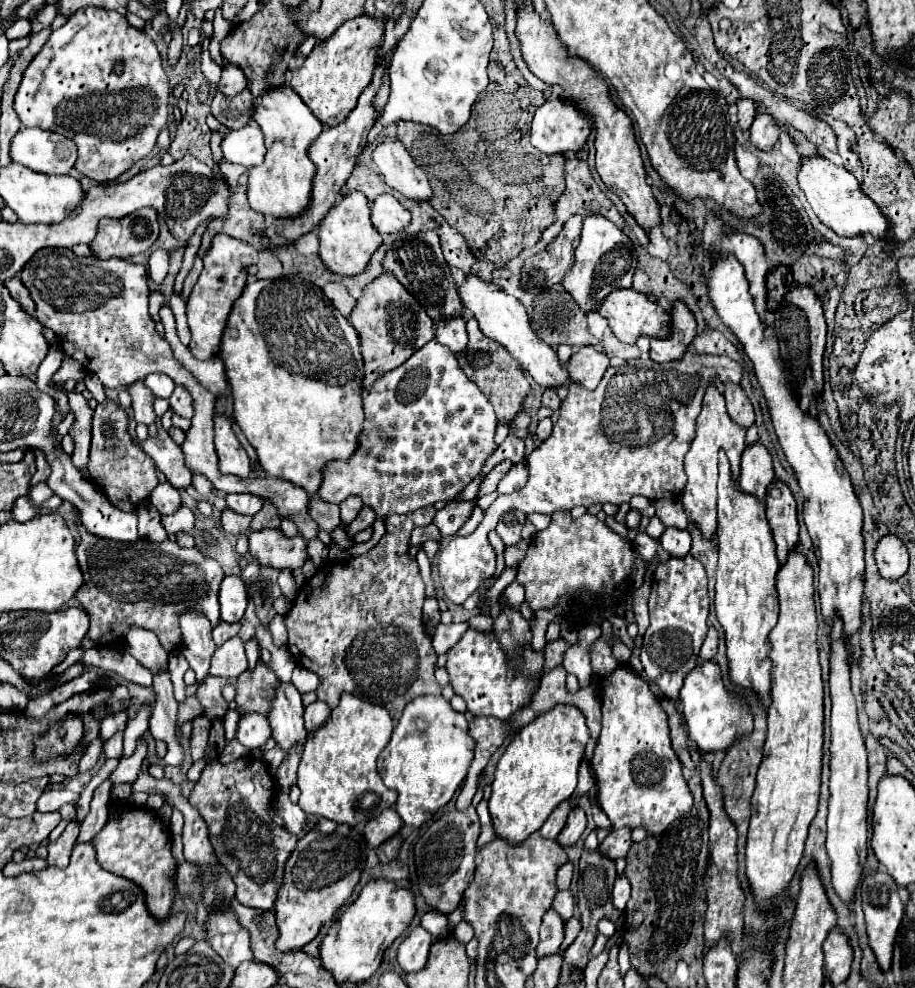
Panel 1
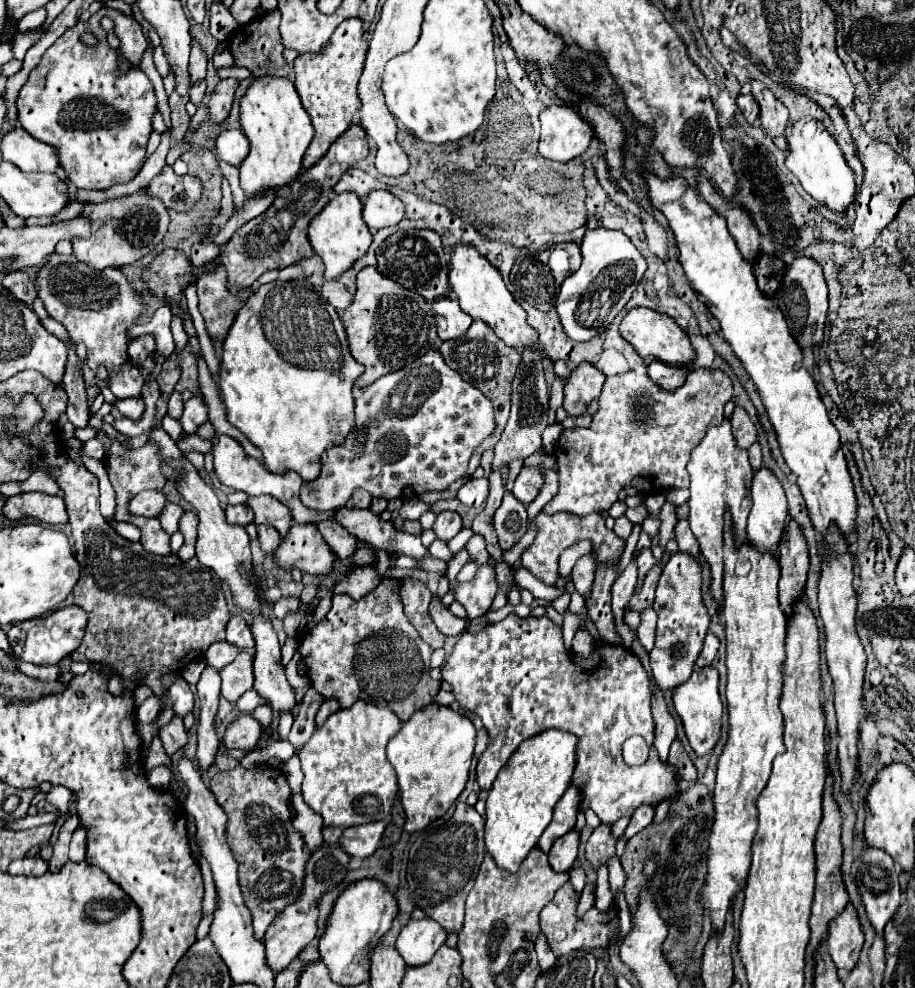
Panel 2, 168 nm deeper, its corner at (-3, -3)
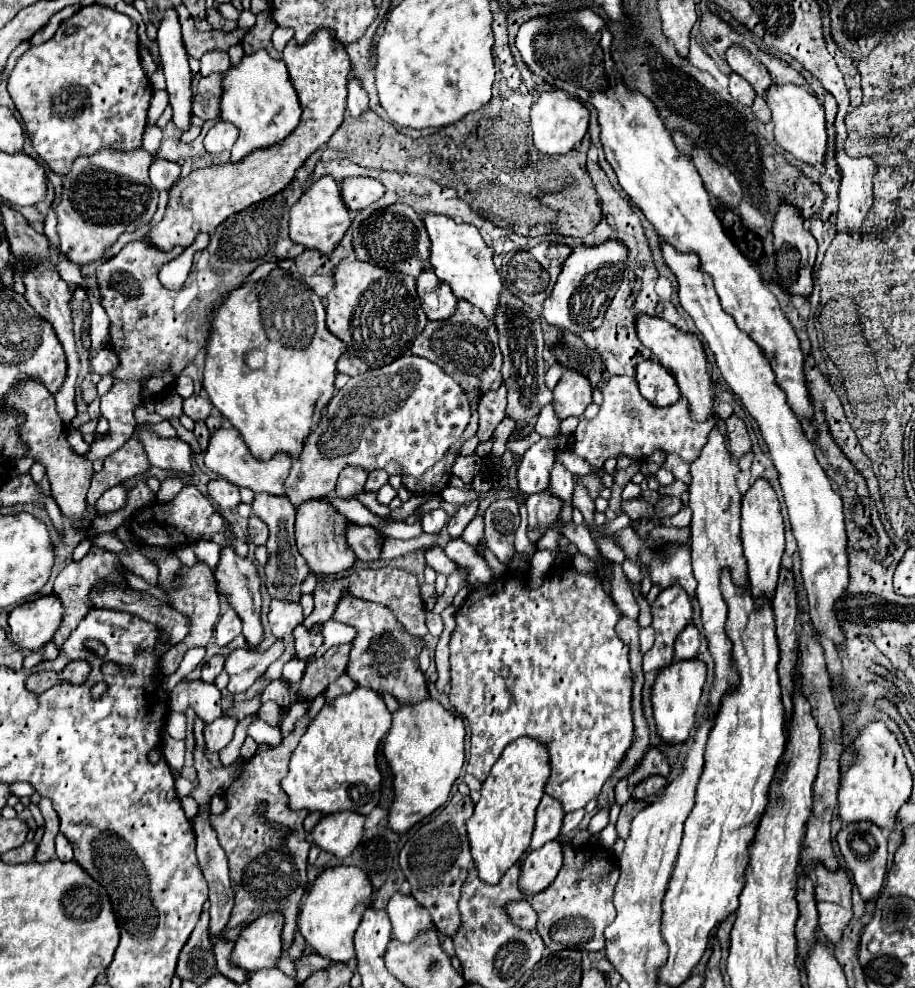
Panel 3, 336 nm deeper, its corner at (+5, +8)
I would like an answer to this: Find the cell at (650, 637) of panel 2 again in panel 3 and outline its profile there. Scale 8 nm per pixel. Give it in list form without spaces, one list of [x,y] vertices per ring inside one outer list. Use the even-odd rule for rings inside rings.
[[[640,627],[640,651],[646,653],[654,643],[654,629],[652,627]]]

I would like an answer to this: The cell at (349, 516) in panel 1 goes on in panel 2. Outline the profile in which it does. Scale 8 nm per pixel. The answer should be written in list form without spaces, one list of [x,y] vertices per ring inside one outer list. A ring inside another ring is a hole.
[[[356,490],[350,496],[346,508],[370,508],[370,502],[372,502],[372,496],[366,490]]]

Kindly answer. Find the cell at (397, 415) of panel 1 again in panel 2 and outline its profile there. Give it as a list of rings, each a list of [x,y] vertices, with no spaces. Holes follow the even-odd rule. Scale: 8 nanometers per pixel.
[[[436,350],[426,352],[424,356],[420,356],[418,360],[414,360],[410,366],[406,366],[406,368],[402,368],[402,370],[398,370],[398,372],[390,372],[390,374],[382,376],[380,380],[376,380],[374,384],[366,386],[366,388],[362,390],[362,396],[356,398],[354,404],[356,404],[356,410],[354,410],[354,412],[356,412],[356,418],[354,418],[356,428],[354,428],[354,432],[344,440],[344,444],[338,444],[338,446],[326,450],[324,460],[322,460],[320,476],[318,476],[316,480],[304,482],[302,488],[300,488],[300,500],[302,500],[302,504],[304,504],[306,508],[312,508],[312,510],[336,510],[336,508],[342,508],[342,506],[348,502],[348,498],[352,496],[352,492],[354,492],[356,488],[364,488],[364,490],[368,490],[374,498],[386,498],[386,500],[392,500],[392,498],[408,500],[408,498],[412,498],[412,496],[418,496],[418,494],[422,494],[422,492],[428,492],[428,490],[446,490],[452,482],[460,480],[460,478],[468,472],[468,462],[470,462],[472,452],[474,452],[476,446],[480,446],[482,440],[488,438],[488,436],[492,434],[492,430],[494,430],[494,420],[492,420],[492,418],[494,418],[494,410],[492,410],[490,400],[488,400],[480,390],[472,388],[472,384],[464,382],[458,372],[454,372],[452,368],[448,368],[446,362],[442,360],[442,356],[440,356]],[[386,410],[416,410],[416,414],[414,414],[414,416],[406,416],[406,418],[396,418],[396,416],[386,414]]]

